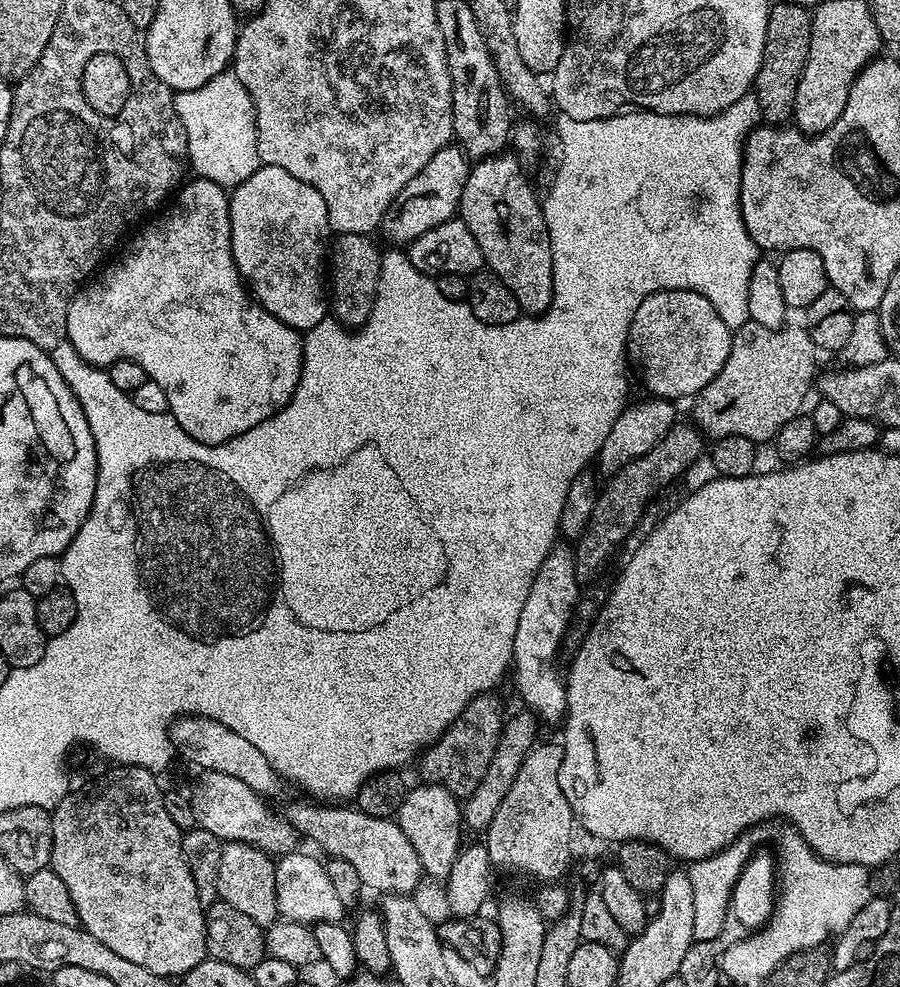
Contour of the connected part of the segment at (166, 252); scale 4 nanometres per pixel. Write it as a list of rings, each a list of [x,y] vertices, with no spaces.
[[[199,178],[189,179],[167,205],[168,212],[161,211],[155,217],[157,218],[156,224],[146,225],[132,241],[131,239],[127,241],[129,244],[124,257],[117,264],[109,263],[99,275],[89,279],[81,287],[70,302],[70,310],[66,318],[67,343],[73,344],[77,348],[73,349],[82,354],[83,359],[97,366],[109,366],[116,360],[133,360],[142,366],[148,378],[158,382],[158,386],[162,386],[168,399],[168,412],[175,417],[175,421],[180,424],[182,430],[186,430],[190,438],[203,444],[227,444],[228,441],[254,430],[254,426],[266,422],[274,414],[281,412],[292,401],[292,395],[298,386],[300,371],[304,365],[304,341],[301,333],[297,329],[286,326],[286,322],[274,318],[274,314],[266,311],[246,287],[244,281],[240,279],[240,272],[236,269],[236,263],[232,257],[229,199],[229,193],[221,184]]]

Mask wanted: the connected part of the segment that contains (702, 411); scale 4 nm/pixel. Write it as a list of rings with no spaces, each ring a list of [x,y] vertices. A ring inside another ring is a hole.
[[[751,322],[741,324],[739,329],[732,332],[732,349],[725,365],[695,397],[696,405],[692,408],[691,419],[701,432],[712,438],[741,436],[757,442],[775,441],[778,430],[782,430],[782,426],[790,422],[790,418],[801,415],[803,408],[800,407],[808,396],[808,387],[811,384],[813,387],[814,377],[817,375],[816,356],[818,357],[818,350],[814,342],[810,342],[803,327],[767,328]]]

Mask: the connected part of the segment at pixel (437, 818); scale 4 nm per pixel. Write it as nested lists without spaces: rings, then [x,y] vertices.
[[[421,783],[417,788],[409,787],[405,791],[404,801],[398,813],[398,823],[402,834],[410,838],[410,846],[414,846],[418,854],[423,875],[433,876],[439,882],[444,882],[448,879],[451,867],[454,866],[462,849],[462,841],[460,842],[462,804],[441,785]]]

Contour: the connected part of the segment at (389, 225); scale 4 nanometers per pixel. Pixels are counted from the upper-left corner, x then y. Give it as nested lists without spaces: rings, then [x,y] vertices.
[[[449,146],[438,150],[426,166],[398,194],[398,198],[388,208],[382,221],[382,232],[388,235],[389,245],[407,246],[428,230],[442,226],[442,222],[453,219],[460,211],[462,190],[466,190],[466,178],[470,171],[469,157],[459,146]]]

